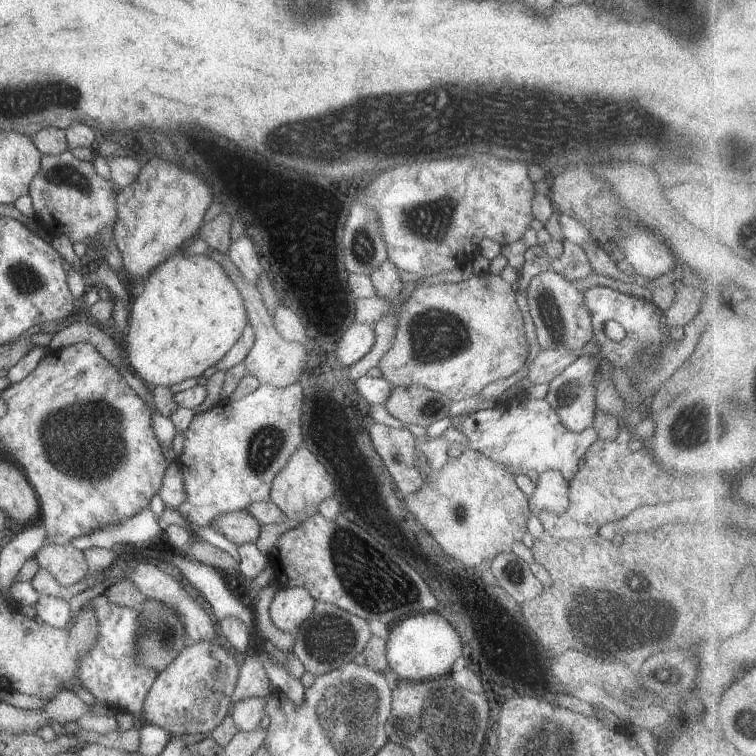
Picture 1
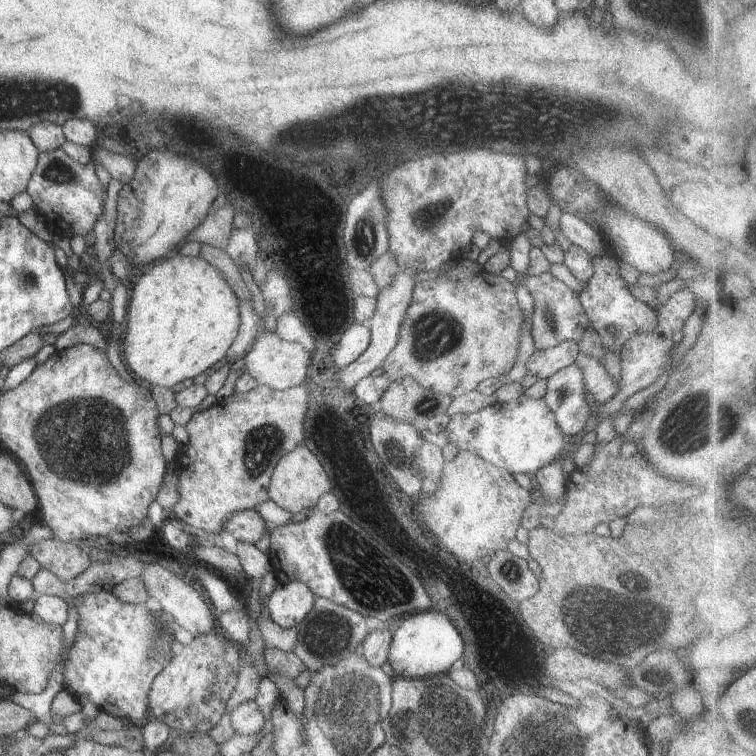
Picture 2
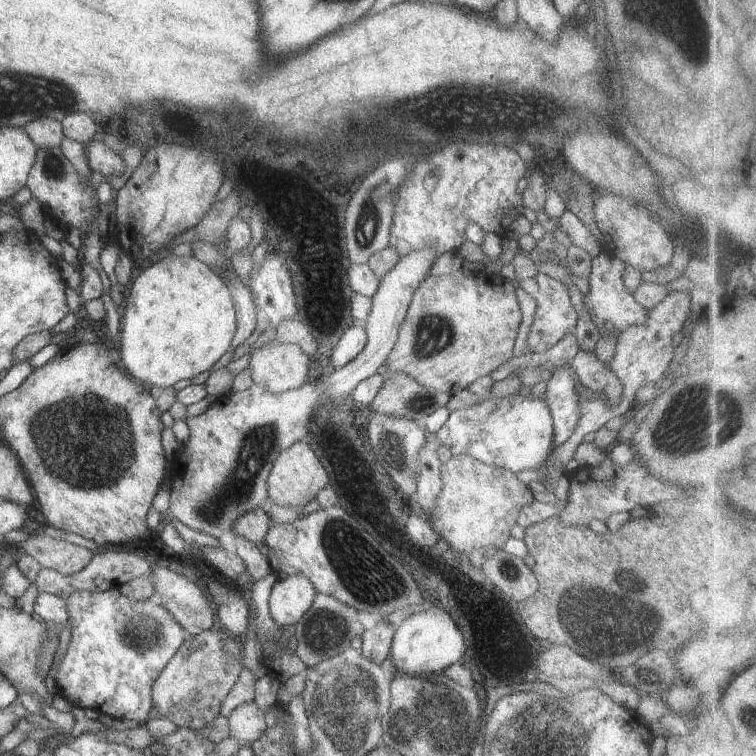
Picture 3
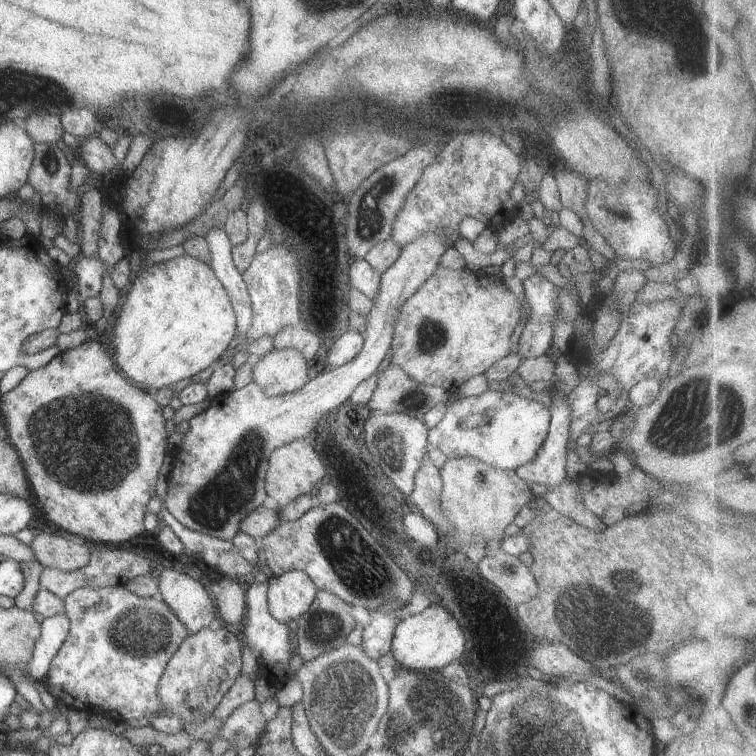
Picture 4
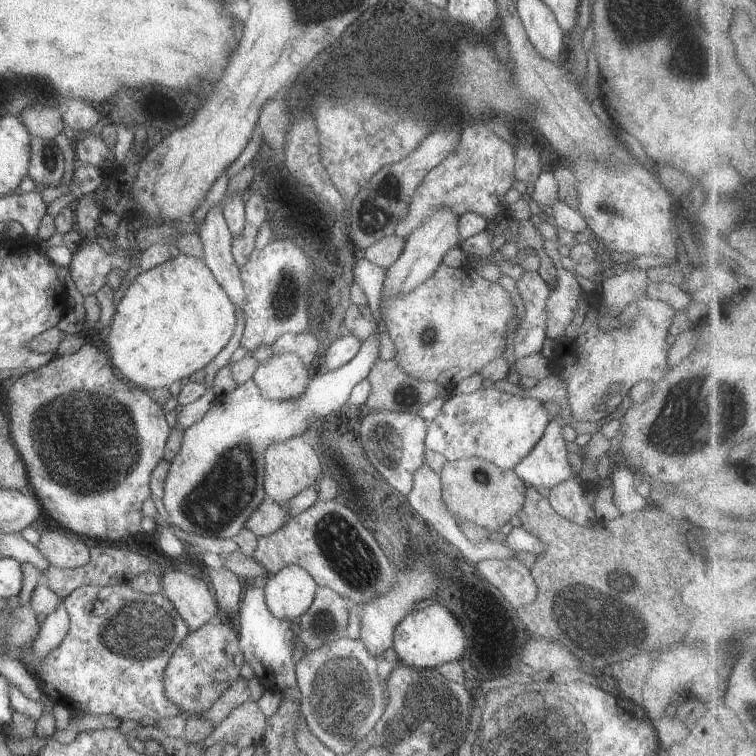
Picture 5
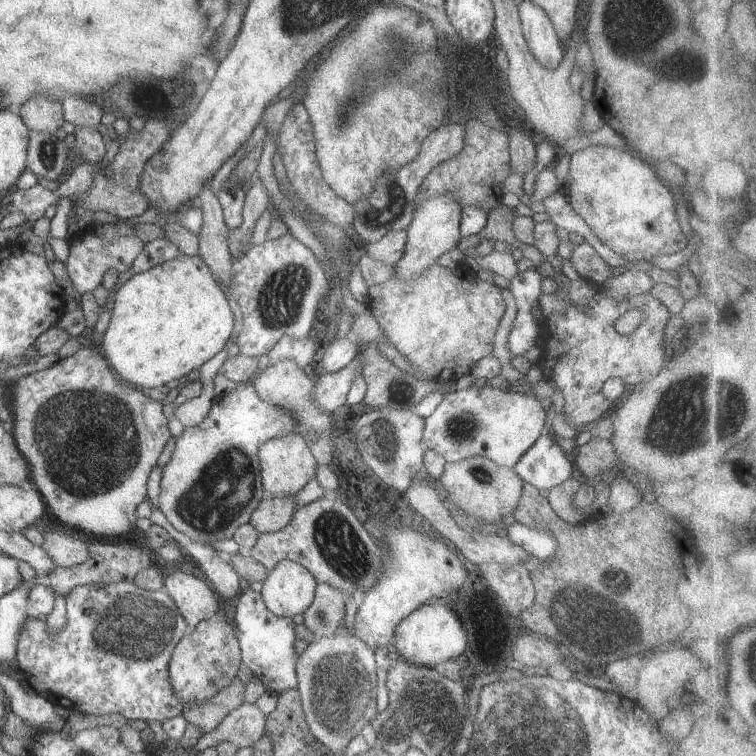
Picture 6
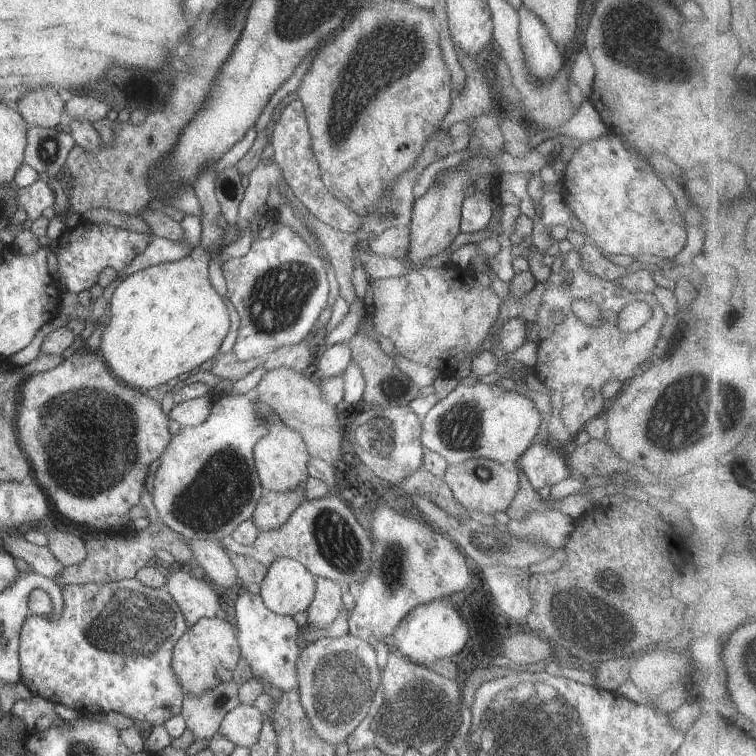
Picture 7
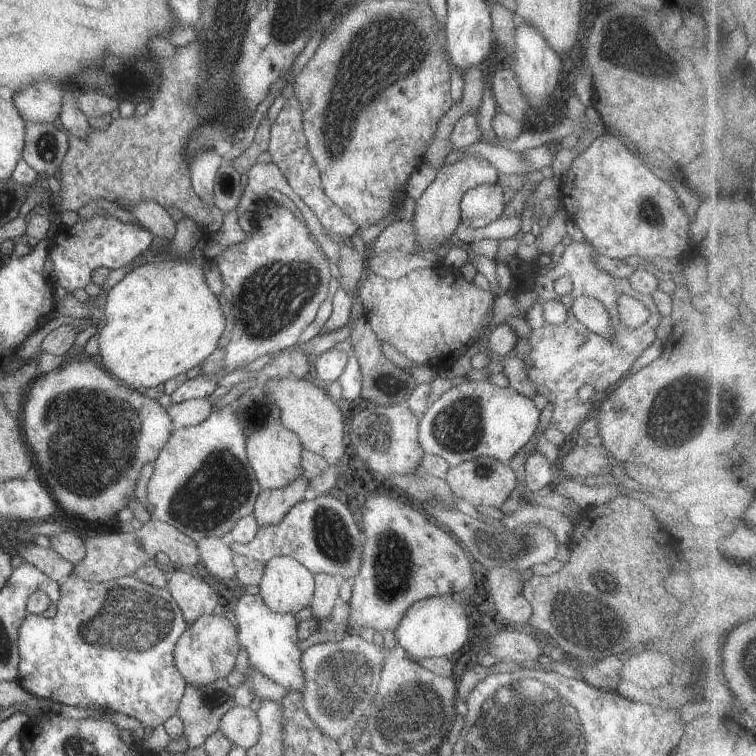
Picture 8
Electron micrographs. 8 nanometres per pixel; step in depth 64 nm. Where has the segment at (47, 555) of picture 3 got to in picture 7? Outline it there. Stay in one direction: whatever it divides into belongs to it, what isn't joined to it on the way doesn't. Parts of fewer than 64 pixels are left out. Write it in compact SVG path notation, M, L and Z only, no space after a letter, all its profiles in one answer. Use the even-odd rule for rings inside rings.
M53 531L47 539L47 547L65 567L80 564L87 557L85 535Z

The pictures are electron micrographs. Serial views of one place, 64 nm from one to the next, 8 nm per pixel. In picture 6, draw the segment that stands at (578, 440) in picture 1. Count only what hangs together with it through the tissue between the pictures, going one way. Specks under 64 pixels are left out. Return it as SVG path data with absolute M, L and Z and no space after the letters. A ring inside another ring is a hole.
M488 384L454 390L444 395L430 417L424 418L422 444L426 449L441 454L448 463L485 457L498 466L513 468L544 434L546 415L547 412L532 395L526 396L511 390L505 392Z

